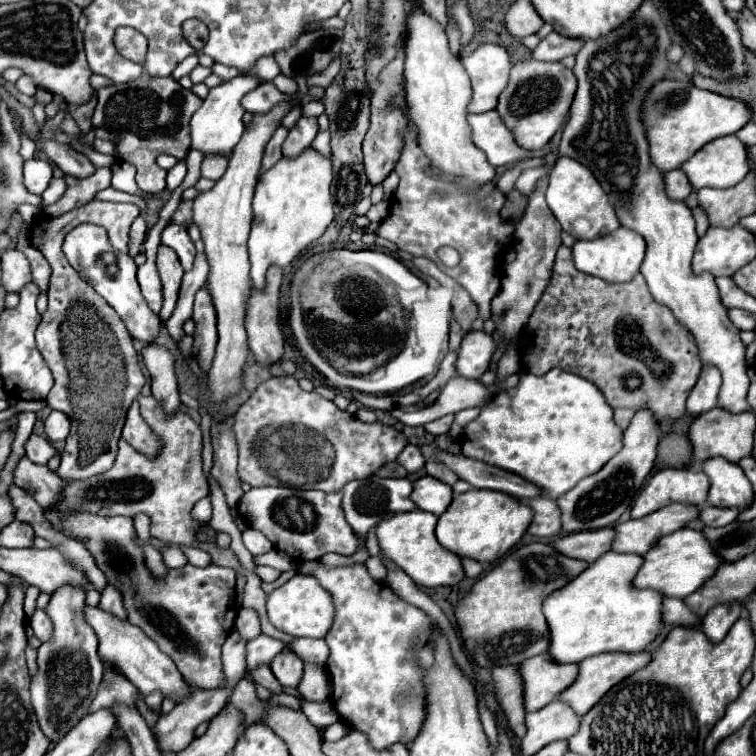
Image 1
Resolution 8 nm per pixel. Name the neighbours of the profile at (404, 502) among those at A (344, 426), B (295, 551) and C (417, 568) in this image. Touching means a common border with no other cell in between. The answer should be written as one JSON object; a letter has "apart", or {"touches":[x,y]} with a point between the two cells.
{"A":{"touches":[356,479]},"B":{"touches":[347,520]},"C":{"touches":[395,514]}}

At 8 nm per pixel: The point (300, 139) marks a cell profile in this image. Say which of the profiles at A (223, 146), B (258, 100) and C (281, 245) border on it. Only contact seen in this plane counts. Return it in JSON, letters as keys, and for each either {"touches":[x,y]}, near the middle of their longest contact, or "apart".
{"A":"apart","B":"apart","C":{"touches":[296,155]}}

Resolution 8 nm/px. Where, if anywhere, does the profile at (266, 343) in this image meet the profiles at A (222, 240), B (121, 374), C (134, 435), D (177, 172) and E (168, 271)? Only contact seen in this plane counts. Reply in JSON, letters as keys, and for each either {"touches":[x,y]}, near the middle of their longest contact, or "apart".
{"A":{"touches":[244,320]},"B":"apart","C":"apart","D":"apart","E":"apart"}

